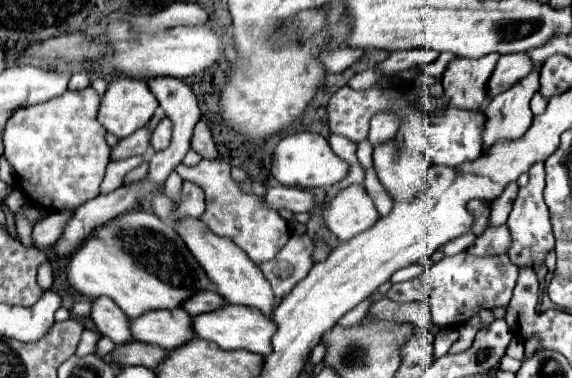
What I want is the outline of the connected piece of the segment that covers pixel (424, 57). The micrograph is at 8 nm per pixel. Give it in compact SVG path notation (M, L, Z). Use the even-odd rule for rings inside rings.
M398 50L398 52L392 52L382 64L378 64L378 68L382 70L384 76L394 76L412 66L420 66L420 68L428 66L438 56L440 52L436 50Z

